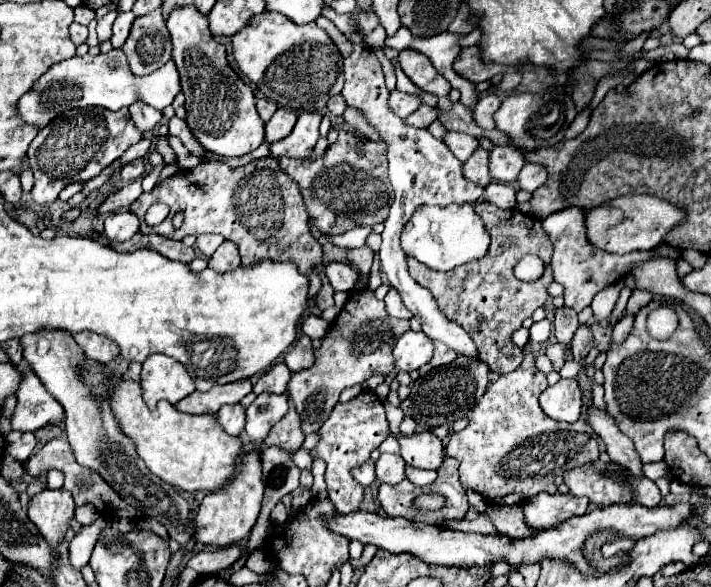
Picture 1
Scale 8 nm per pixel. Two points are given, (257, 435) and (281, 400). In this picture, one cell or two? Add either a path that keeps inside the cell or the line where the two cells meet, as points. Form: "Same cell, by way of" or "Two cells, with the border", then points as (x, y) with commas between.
Same cell, by way of (257, 434)

